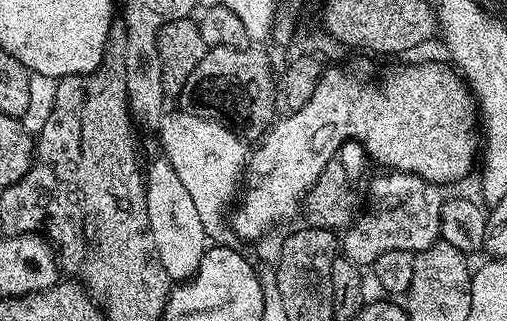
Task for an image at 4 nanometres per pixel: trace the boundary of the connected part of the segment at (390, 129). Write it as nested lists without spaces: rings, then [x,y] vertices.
[[[405,63],[402,67],[393,67],[385,76],[382,77],[381,83],[377,83],[374,87],[364,87],[359,80],[353,75],[344,75],[339,68],[333,67],[322,74],[319,85],[315,85],[315,93],[311,97],[311,101],[307,101],[307,105],[303,105],[303,109],[298,111],[289,111],[286,119],[278,118],[276,122],[270,126],[260,140],[261,147],[252,148],[251,154],[247,159],[247,170],[243,175],[243,190],[239,195],[237,207],[237,229],[241,236],[247,239],[257,239],[260,235],[265,235],[272,229],[276,223],[285,223],[288,219],[298,217],[302,210],[302,200],[311,188],[315,185],[317,178],[323,173],[324,167],[329,159],[334,158],[338,154],[341,146],[349,140],[357,140],[365,149],[365,154],[370,160],[373,159],[377,163],[382,163],[382,168],[392,169],[394,171],[406,171],[412,175],[423,177],[429,183],[438,185],[446,185],[445,183],[457,183],[469,170],[473,167],[473,158],[479,155],[479,135],[473,132],[473,115],[475,119],[475,96],[469,90],[464,78],[452,66],[448,67],[445,63]]]

